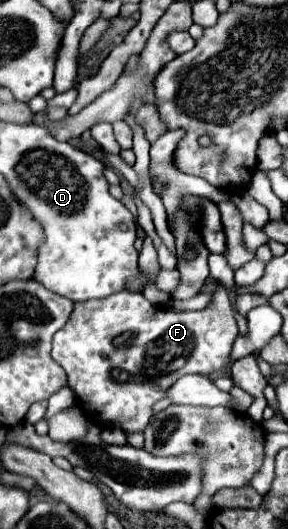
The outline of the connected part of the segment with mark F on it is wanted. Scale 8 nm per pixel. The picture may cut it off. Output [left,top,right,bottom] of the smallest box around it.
[52,284,238,432]

